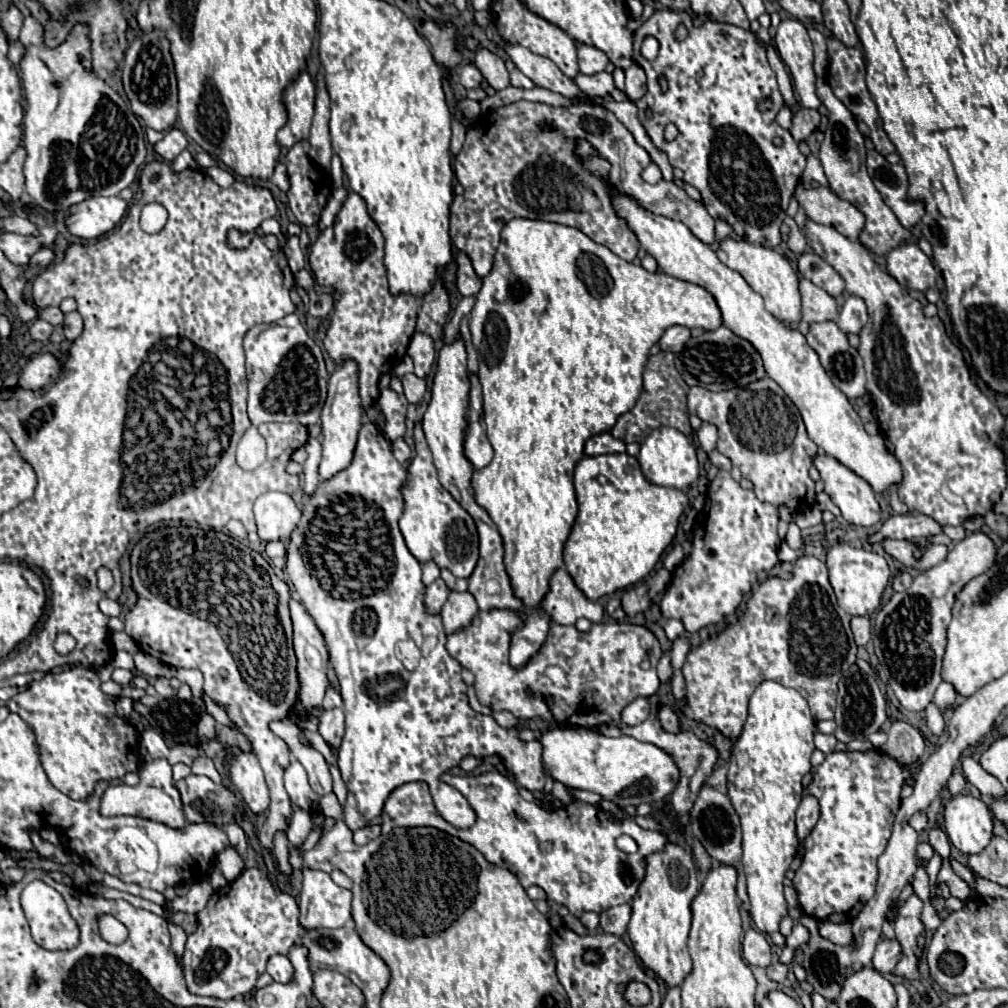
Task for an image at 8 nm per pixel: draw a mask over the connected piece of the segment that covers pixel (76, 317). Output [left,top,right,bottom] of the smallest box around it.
[64,311,82,343]

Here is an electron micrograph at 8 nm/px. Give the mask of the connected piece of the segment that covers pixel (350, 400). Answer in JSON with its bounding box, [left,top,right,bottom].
[318,361,362,481]

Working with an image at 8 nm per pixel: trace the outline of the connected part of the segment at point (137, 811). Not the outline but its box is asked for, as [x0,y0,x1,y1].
[100,759,186,829]

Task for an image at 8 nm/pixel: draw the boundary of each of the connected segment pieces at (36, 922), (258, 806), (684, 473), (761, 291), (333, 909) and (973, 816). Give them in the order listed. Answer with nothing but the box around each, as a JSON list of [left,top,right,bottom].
[[20,887,78,951],[228,753,270,815],[638,427,700,489],[716,239,802,329],[300,869,352,929],[944,795,994,855]]

